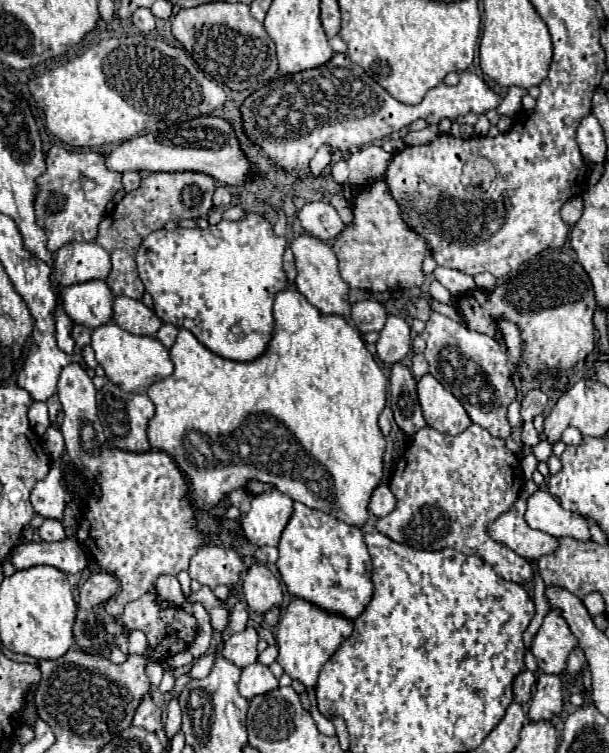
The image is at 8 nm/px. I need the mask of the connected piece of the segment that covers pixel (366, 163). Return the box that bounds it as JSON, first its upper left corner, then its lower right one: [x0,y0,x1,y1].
[332,144,392,184]

